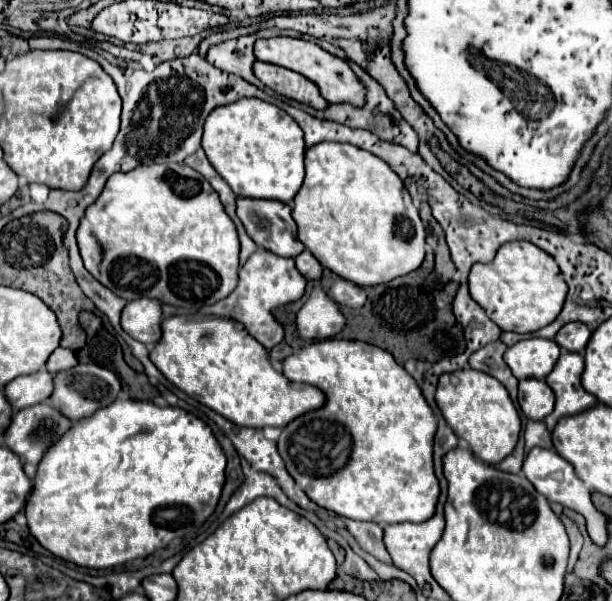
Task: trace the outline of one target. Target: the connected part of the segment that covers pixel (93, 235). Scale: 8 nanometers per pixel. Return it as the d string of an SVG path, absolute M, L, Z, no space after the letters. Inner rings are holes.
M186 163L150 165L110 175L94 207L86 209L76 239L86 269L104 287L126 301L150 297L176 307L200 309L226 299L238 285L240 241L236 225L224 211L224 205L210 183ZM102 261L112 265L112 271L102 273Z

